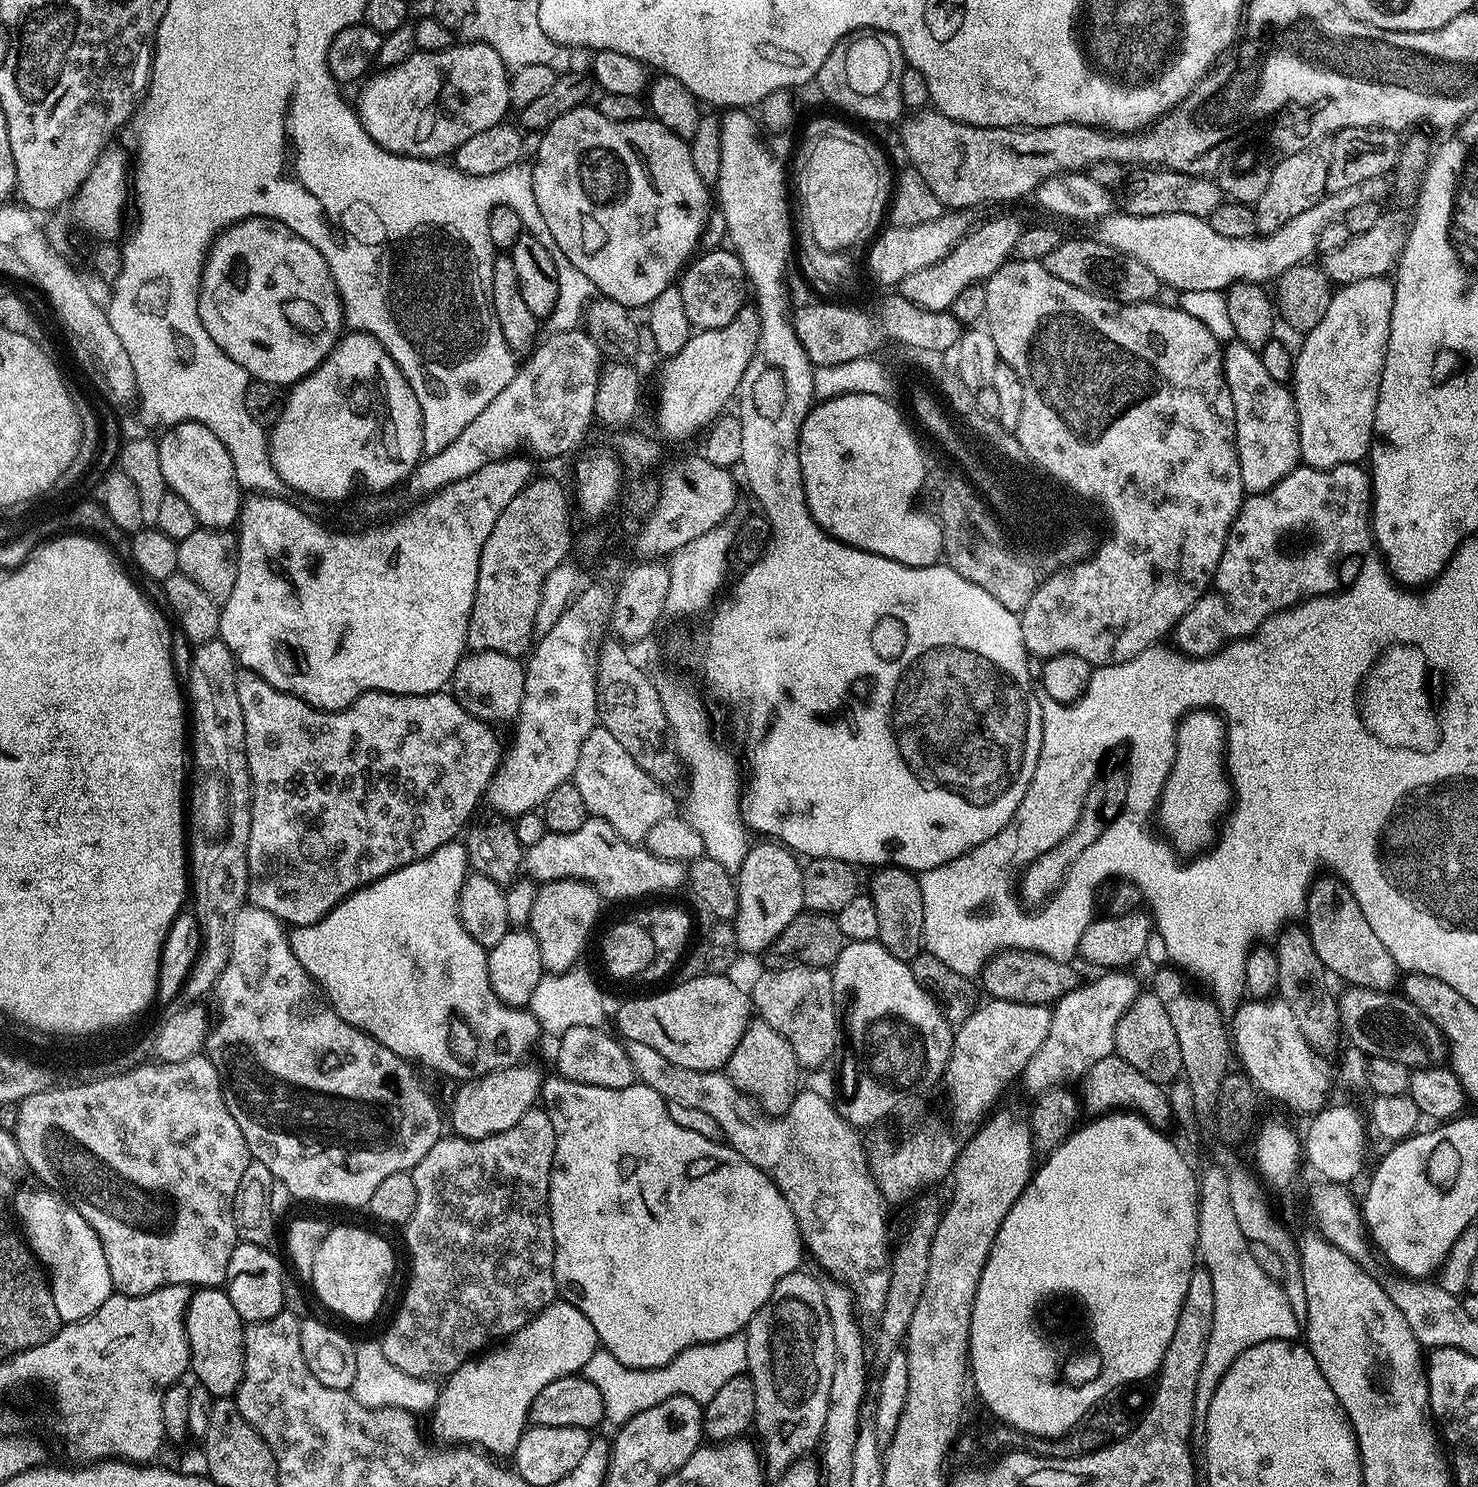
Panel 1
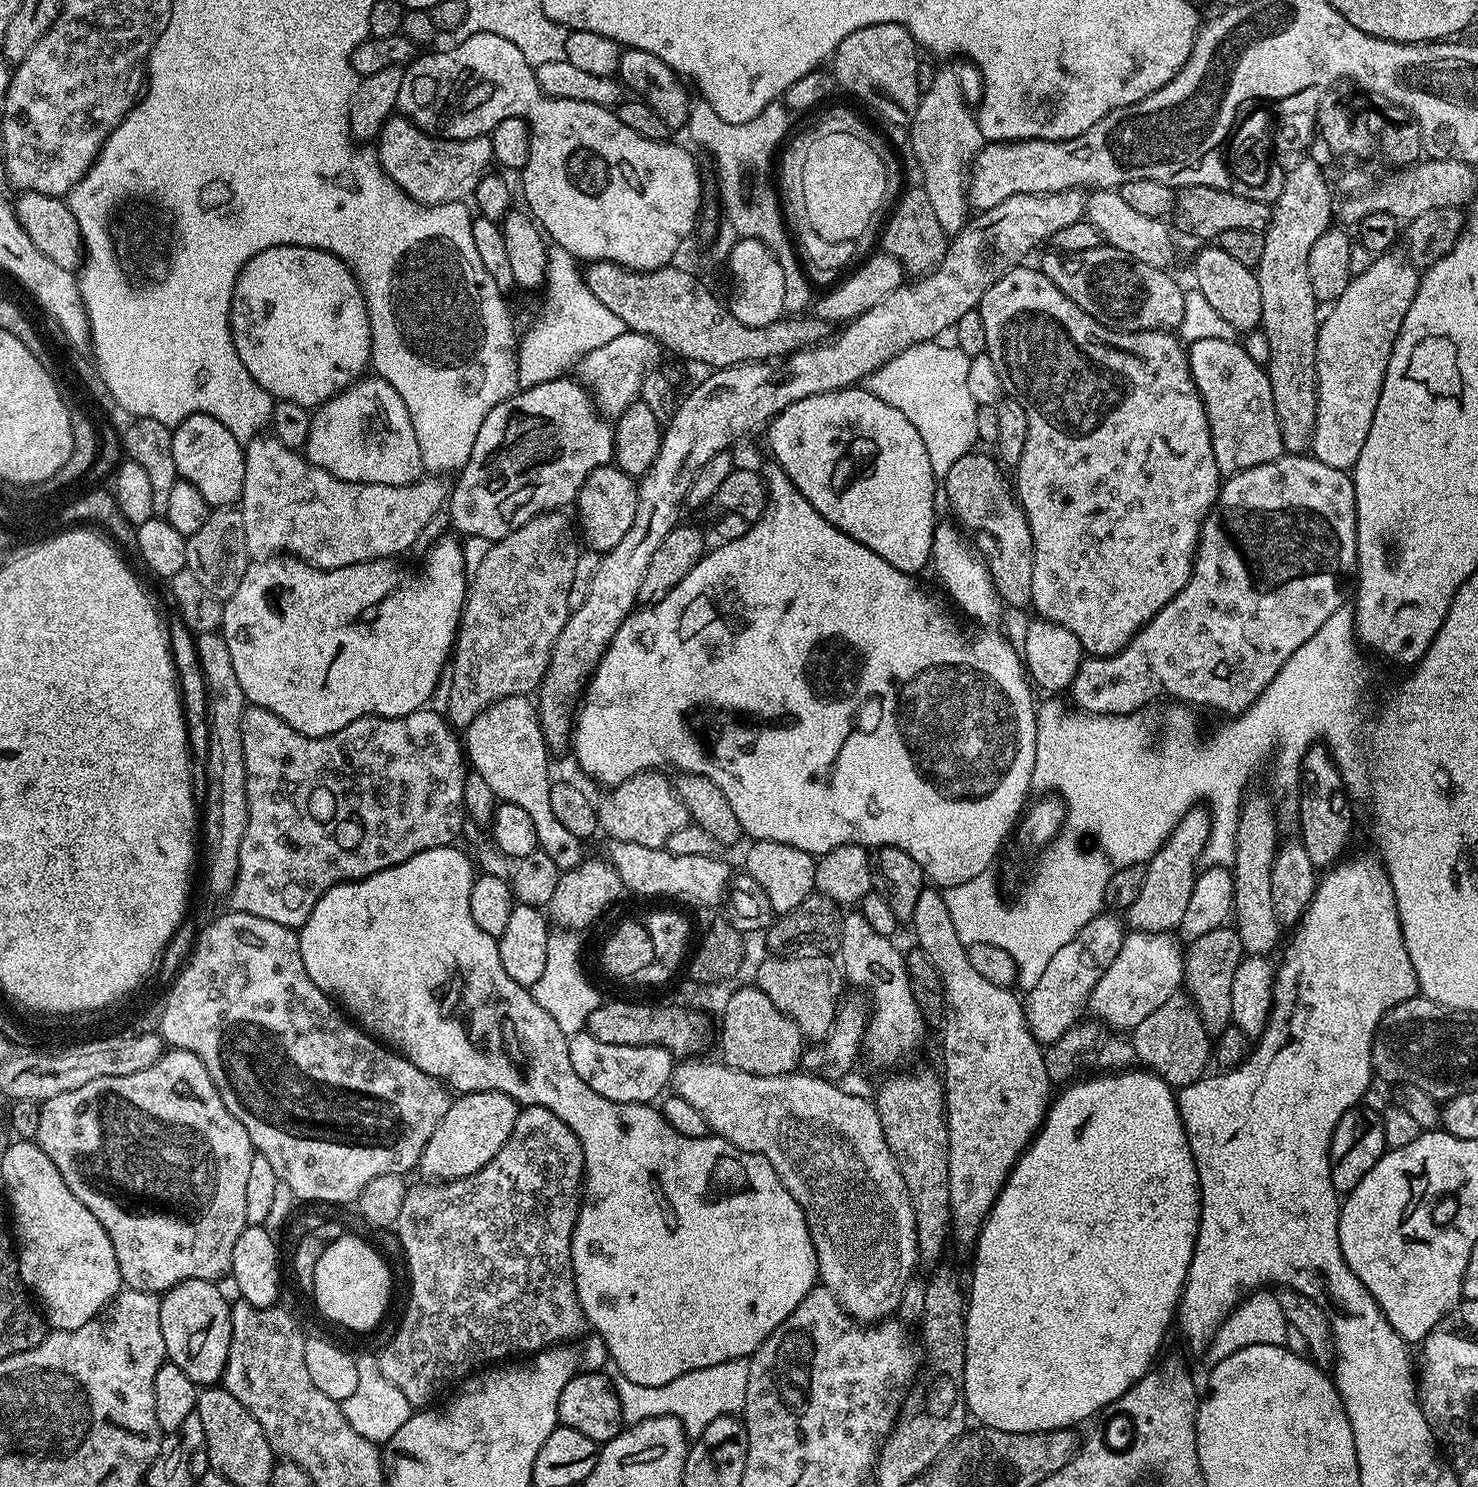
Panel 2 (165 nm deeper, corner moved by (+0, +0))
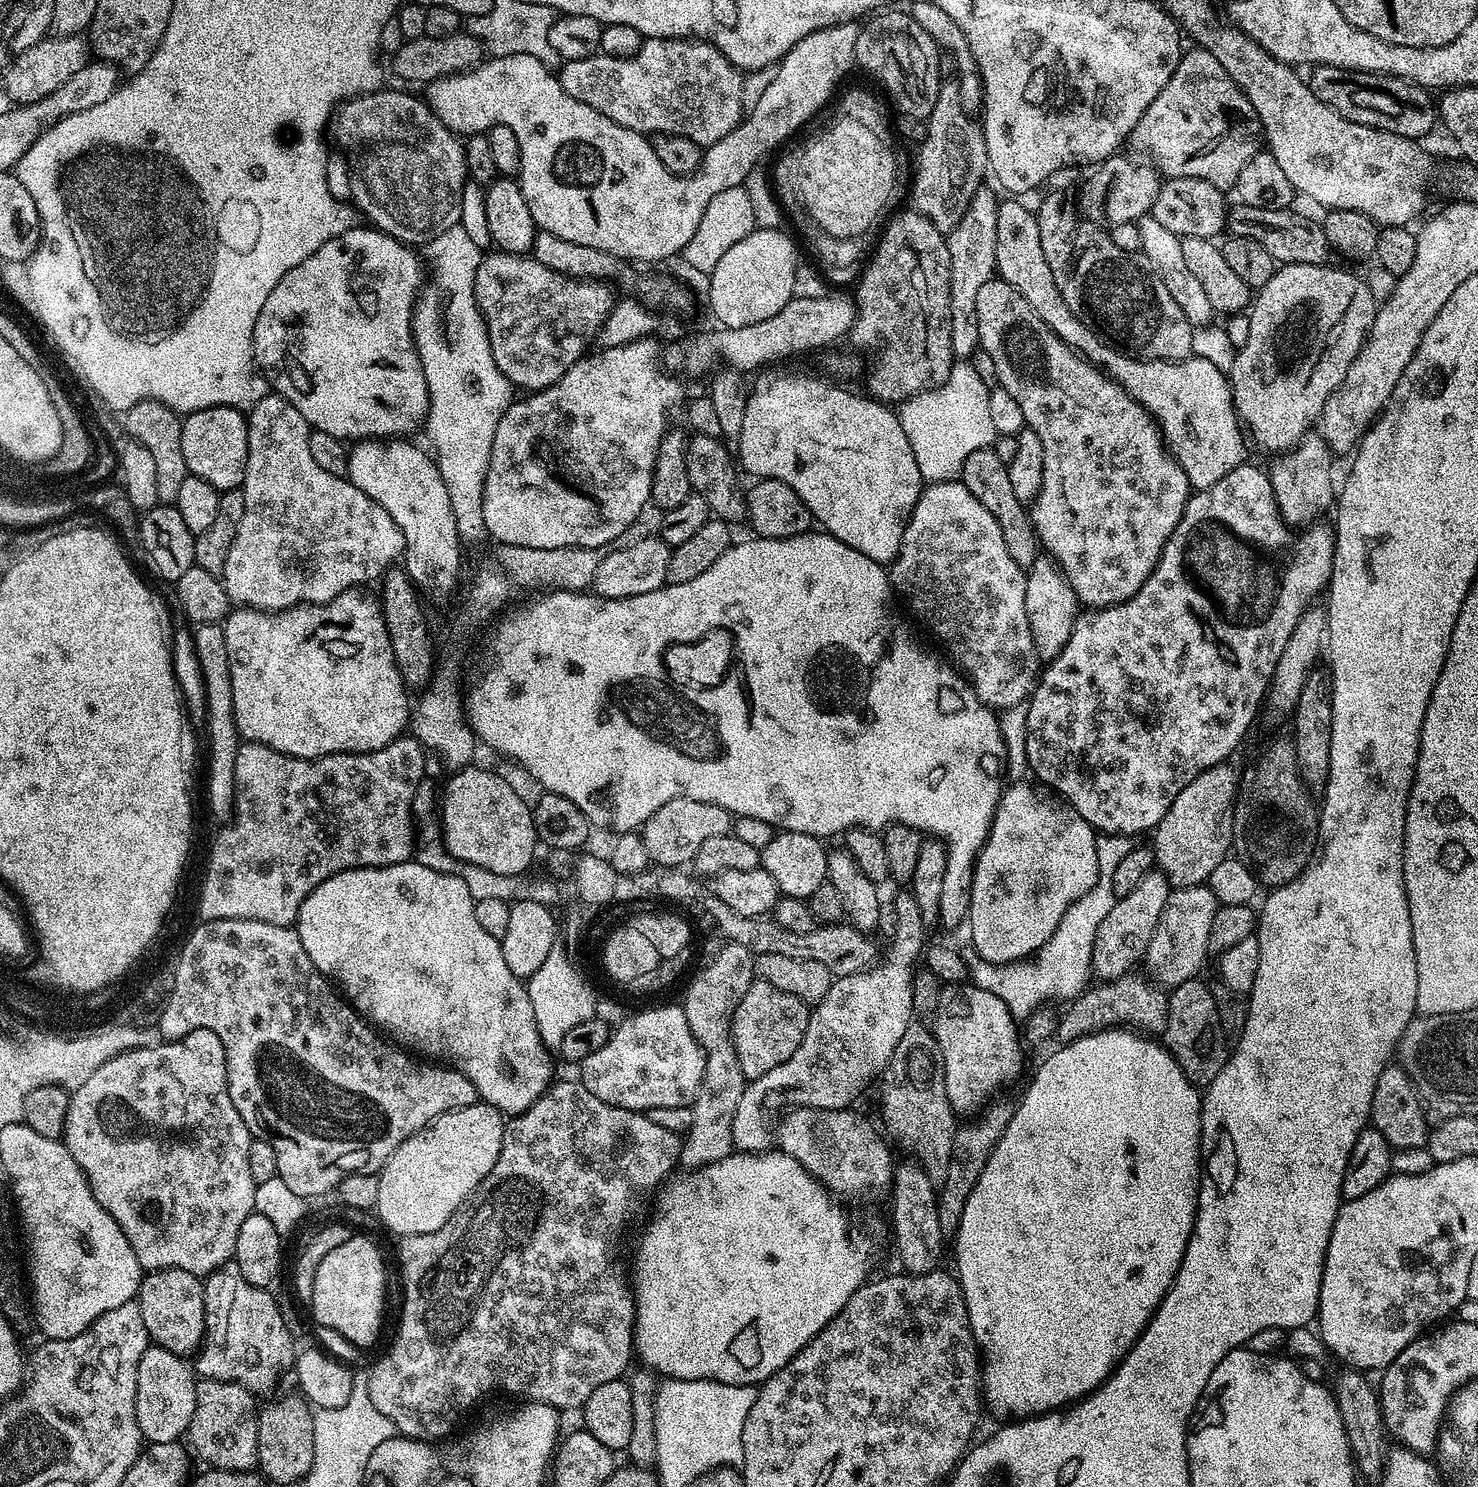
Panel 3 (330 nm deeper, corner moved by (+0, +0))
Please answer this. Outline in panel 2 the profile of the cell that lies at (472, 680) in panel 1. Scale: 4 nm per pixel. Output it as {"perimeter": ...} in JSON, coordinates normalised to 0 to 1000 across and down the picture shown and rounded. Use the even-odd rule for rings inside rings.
{"perimeter":[[[357,467],[341,469],[330,473],[313,492],[313,502],[319,518],[326,521],[336,539],[351,542],[361,552],[364,570],[372,576],[380,586],[384,586],[396,578],[396,566],[392,565],[372,545],[375,522],[371,520],[372,504],[368,498],[363,474]]]}

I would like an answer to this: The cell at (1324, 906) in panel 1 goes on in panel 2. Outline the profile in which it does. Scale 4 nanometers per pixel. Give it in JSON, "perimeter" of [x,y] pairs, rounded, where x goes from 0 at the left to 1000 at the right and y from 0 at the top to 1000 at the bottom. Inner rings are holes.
{"perimeter":[[[890,500],[883,507],[877,537],[880,555],[879,567],[882,568],[884,574],[886,574],[886,580],[890,584],[898,585],[913,572],[912,564],[915,562],[915,550],[911,541],[913,536],[909,529],[906,517],[898,502]]]}

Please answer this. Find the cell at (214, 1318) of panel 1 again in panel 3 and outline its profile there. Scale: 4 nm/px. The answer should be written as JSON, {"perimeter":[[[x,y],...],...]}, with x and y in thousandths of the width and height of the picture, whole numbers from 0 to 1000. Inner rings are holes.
{"perimeter":[[[106,853],[95,860],[91,875],[96,881],[100,900],[105,906],[127,913],[138,903],[138,861],[136,859],[120,853]]]}

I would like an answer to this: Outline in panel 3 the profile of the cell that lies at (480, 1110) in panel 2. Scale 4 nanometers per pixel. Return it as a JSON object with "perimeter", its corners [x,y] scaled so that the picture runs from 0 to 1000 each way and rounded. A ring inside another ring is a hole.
{"perimeter":[[[328,741],[313,744],[310,746],[304,746],[296,752],[294,752],[286,760],[283,760],[279,764],[275,765],[275,768],[272,768],[272,771],[269,771],[269,773],[267,773],[267,776],[264,776],[264,779],[261,781],[259,785],[257,786],[256,789],[256,806],[254,806],[253,813],[254,817],[257,817],[258,822],[260,822],[264,828],[269,829],[269,832],[271,833],[279,831],[280,830],[291,830],[294,827],[302,824],[303,820],[316,808],[320,800],[329,792],[329,790],[332,790],[332,787],[334,787],[334,781],[337,781],[337,776],[340,773],[342,755],[342,748],[337,747],[334,744]]]}

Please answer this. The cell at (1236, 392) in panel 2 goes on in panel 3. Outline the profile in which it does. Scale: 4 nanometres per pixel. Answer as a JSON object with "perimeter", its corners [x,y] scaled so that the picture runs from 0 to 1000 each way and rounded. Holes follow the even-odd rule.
{"perimeter":[[[679,134],[675,137],[674,155],[674,183],[676,188],[686,192],[686,195],[697,203],[697,208],[708,217],[718,230],[746,248],[775,275],[784,285],[785,293],[788,294],[790,303],[800,313],[807,329],[821,327],[824,321],[829,321],[832,316],[842,311],[843,293],[836,280],[834,259],[829,251],[821,246],[821,243],[816,243],[816,241],[806,239],[803,242],[770,242],[746,231],[740,222],[735,221],[721,206],[716,195],[716,190],[713,190],[710,176],[708,176],[708,171],[705,171],[701,143],[689,137],[687,135],[689,134]]]}

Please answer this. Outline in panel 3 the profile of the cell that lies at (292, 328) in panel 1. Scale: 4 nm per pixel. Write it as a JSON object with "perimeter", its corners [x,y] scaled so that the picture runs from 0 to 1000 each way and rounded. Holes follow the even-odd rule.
{"perimeter":[[[242,152],[215,165],[214,169],[211,169],[202,179],[199,179],[199,182],[194,183],[188,190],[188,192],[183,195],[180,204],[175,211],[175,217],[172,217],[171,239],[173,240],[174,248],[178,249],[177,252],[181,256],[183,263],[196,269],[199,276],[202,276],[202,278],[204,278],[204,281],[207,281],[207,284],[213,290],[226,292],[231,297],[243,297],[252,295],[276,295],[283,285],[285,287],[288,284],[290,278],[290,260],[286,245],[281,238],[281,231],[279,229],[279,208],[286,194],[286,175],[282,170],[281,173],[279,169],[281,169],[277,165],[271,163],[260,156],[256,156],[251,152]]]}

